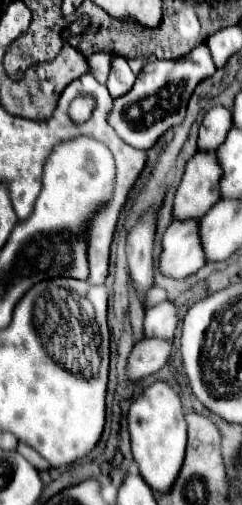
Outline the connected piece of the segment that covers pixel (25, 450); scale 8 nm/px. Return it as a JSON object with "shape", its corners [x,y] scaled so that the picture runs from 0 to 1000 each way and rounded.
{"shape":[[[79,877],[79,885],[70,885],[70,893],[128,917],[128,921],[145,921],[161,933],[202,933],[211,929],[211,921],[169,905],[169,901],[153,901],[120,881],[103,881],[103,877]]]}

